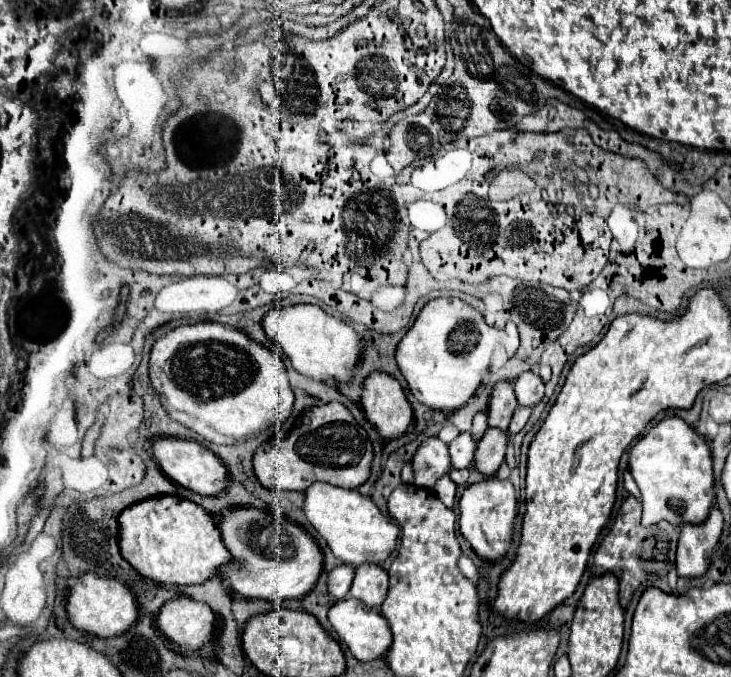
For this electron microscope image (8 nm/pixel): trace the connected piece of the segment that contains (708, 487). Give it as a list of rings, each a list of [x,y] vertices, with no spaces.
[[[677,415],[663,417],[647,435],[643,435],[629,451],[629,471],[641,491],[641,505],[643,505],[643,519],[645,527],[655,525],[659,521],[669,521],[671,525],[685,525],[685,523],[701,523],[709,509],[713,507],[713,457],[709,451],[707,441],[703,435],[687,425]]]

